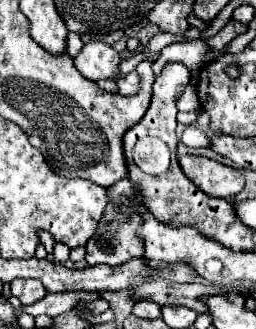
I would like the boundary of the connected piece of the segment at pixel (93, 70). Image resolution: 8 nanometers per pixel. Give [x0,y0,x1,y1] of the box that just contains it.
[74,40,118,80]

